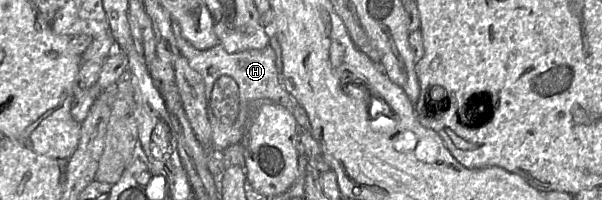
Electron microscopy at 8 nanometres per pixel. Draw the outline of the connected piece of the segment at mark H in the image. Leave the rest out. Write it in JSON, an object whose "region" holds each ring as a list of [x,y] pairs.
{"region":[[[172,18],[171,29],[180,54],[187,59],[190,67],[200,74],[204,81],[207,106],[215,81],[220,76],[227,75],[233,78],[238,85],[242,109],[247,109],[247,124],[253,112],[253,104],[259,100],[269,100],[282,105],[293,113],[296,102],[278,78],[276,55],[270,45],[263,49],[236,53],[228,53],[220,43],[208,50],[198,50],[182,36],[178,22]]]}

